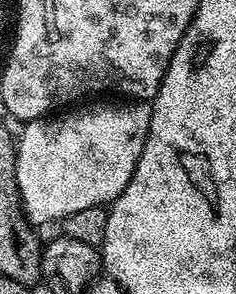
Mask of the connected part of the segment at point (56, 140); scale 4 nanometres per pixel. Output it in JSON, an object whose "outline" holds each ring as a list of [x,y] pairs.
{"outline":[[[138,100],[133,104],[126,105],[130,106],[86,106],[83,110],[71,109],[69,112],[66,112],[71,112],[71,114],[66,114],[63,118],[54,118],[58,116],[33,118],[31,122],[27,122],[21,127],[22,138],[20,134],[16,142],[16,180],[18,181],[18,190],[22,194],[24,213],[30,219],[31,223],[54,222],[57,218],[58,221],[64,220],[72,212],[80,212],[84,208],[92,208],[93,206],[105,207],[107,204],[113,202],[114,199],[118,198],[124,192],[124,188],[128,188],[128,180],[132,180],[134,169],[144,152],[144,144],[148,140],[152,106],[146,100]]]}

